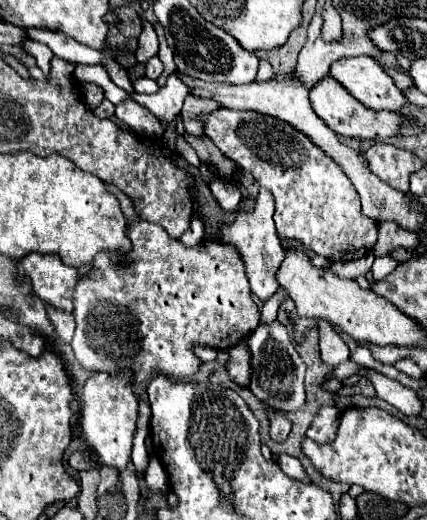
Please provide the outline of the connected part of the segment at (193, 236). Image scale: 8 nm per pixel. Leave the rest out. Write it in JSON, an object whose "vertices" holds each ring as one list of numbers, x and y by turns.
{"vertices":[[195,216,193,222,191,222,191,226,189,226,189,230,179,238,179,242,183,242,185,246,195,246,201,240,203,240,203,222]]}

